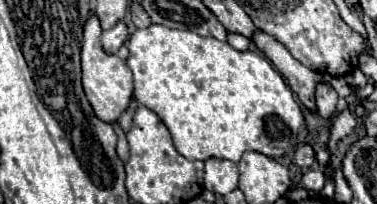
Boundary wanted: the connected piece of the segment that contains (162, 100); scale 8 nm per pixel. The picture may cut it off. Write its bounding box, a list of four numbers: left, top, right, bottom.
[126,24,308,162]

